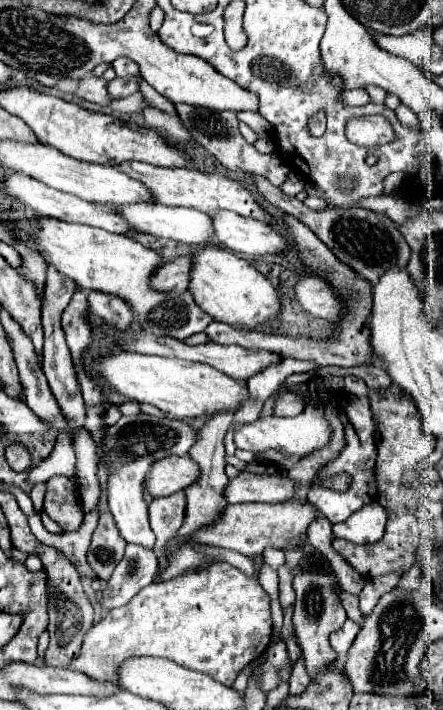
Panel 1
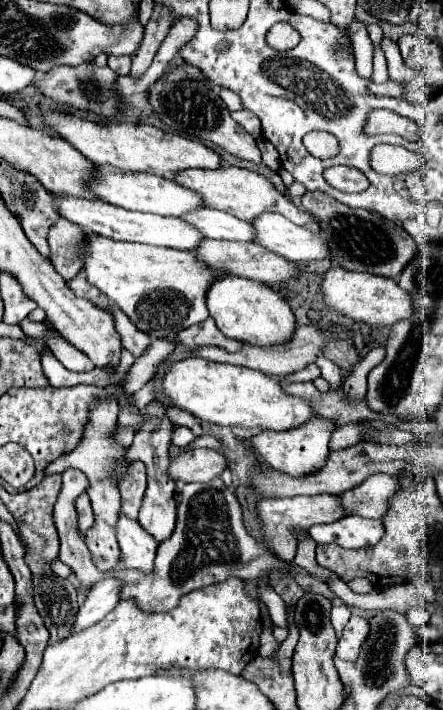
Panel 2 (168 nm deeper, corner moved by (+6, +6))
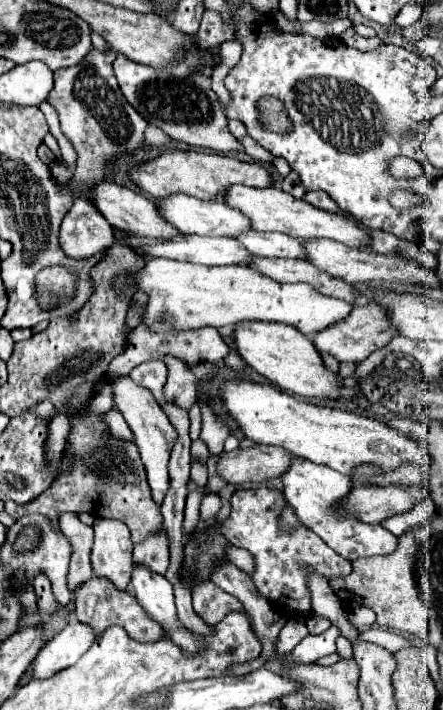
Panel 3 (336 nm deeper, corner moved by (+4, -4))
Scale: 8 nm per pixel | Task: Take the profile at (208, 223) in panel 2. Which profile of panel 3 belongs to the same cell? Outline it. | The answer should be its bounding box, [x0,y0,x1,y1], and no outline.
[238,232,304,258]

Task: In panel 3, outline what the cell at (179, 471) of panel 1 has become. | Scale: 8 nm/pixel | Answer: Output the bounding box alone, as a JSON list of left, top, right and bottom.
[218,444,294,486]

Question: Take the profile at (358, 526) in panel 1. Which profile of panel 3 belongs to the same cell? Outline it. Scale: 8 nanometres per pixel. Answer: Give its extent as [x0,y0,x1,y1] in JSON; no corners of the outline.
[282,458,398,560]

